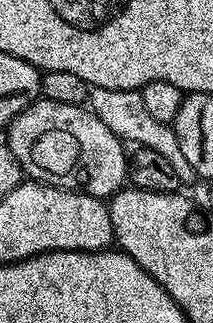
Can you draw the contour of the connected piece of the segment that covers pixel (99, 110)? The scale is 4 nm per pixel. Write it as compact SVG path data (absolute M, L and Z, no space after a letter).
M91 88L88 108L90 112L96 115L96 119L100 119L100 123L104 123L104 127L108 127L108 131L115 133L123 143L129 143L134 147L151 149L160 155L164 155L164 159L168 159L169 165L176 170L179 182L183 186L195 184L196 178L192 166L188 164L188 159L184 159L184 155L180 152L180 142L176 140L173 124L159 123L145 109L141 92L132 89Z

